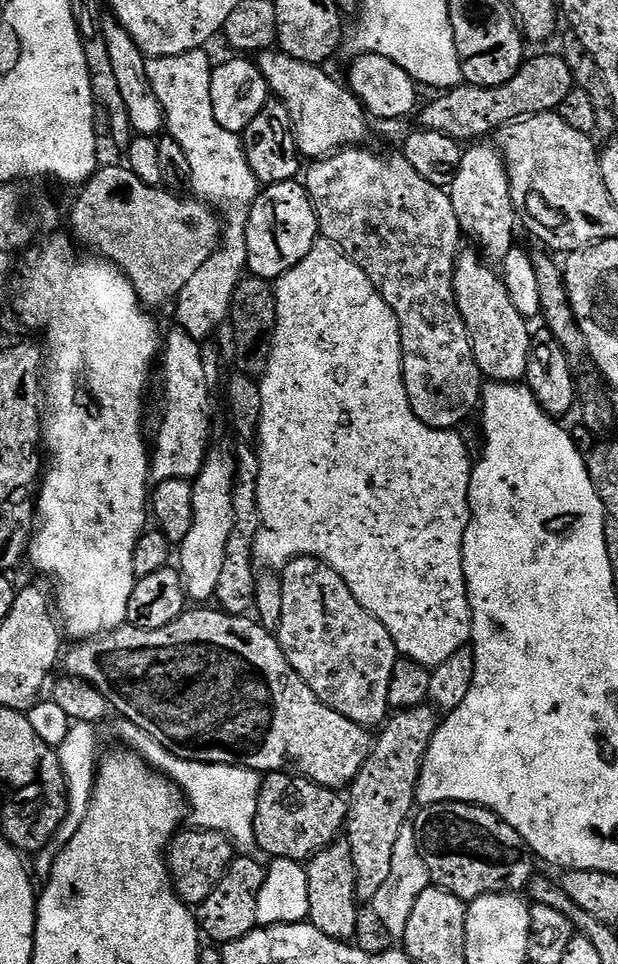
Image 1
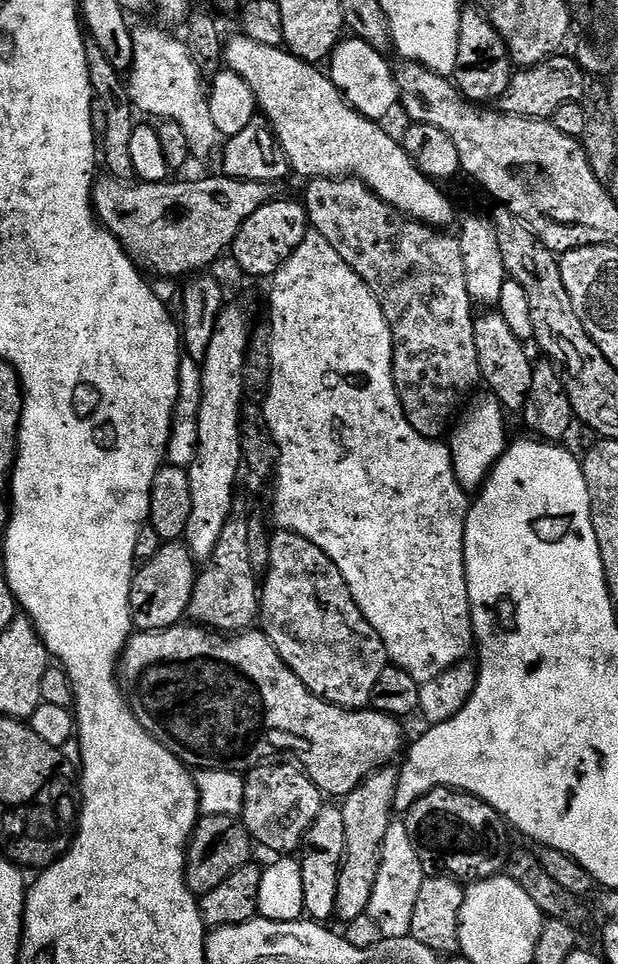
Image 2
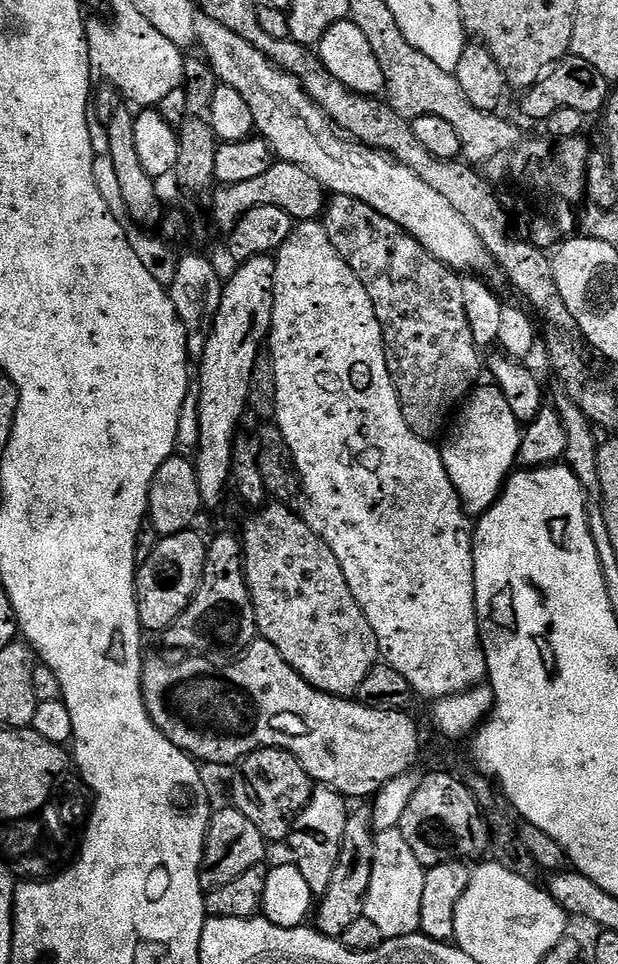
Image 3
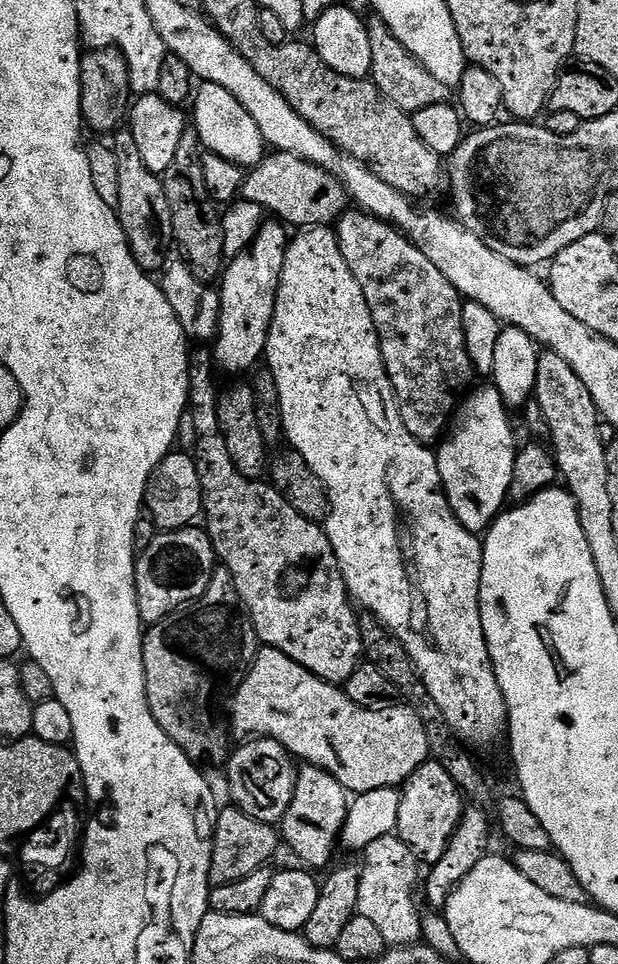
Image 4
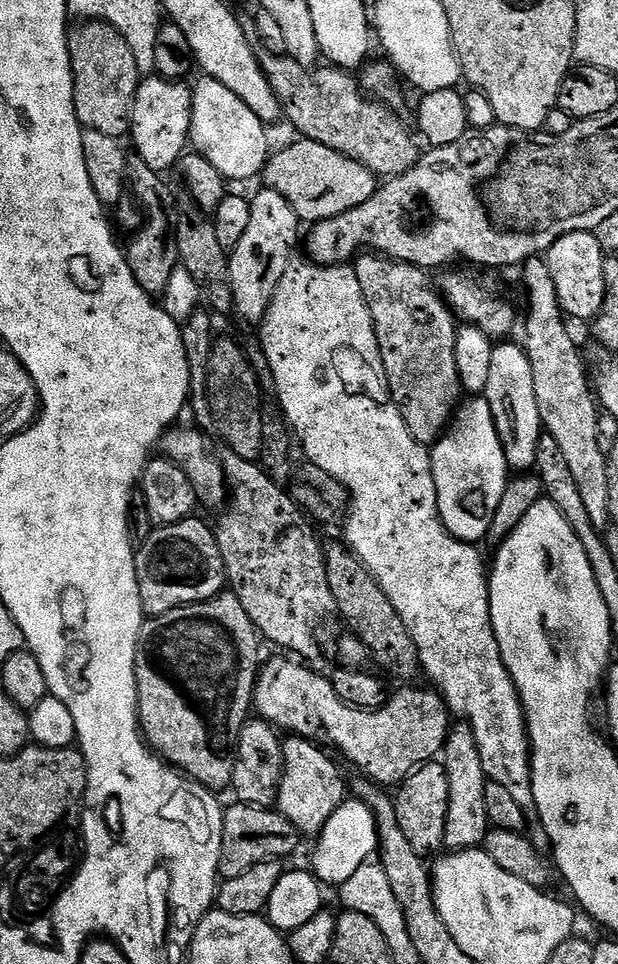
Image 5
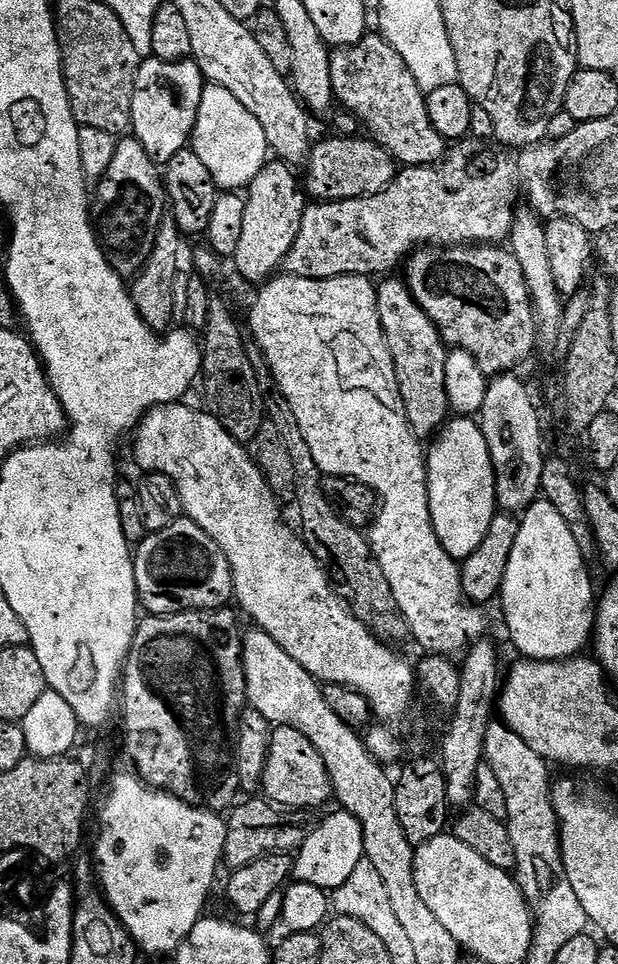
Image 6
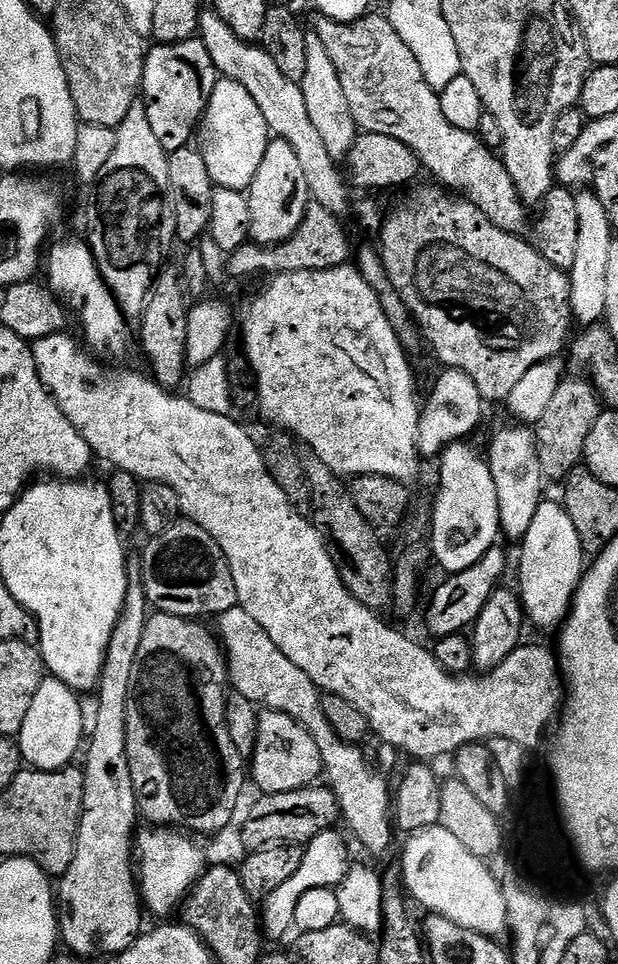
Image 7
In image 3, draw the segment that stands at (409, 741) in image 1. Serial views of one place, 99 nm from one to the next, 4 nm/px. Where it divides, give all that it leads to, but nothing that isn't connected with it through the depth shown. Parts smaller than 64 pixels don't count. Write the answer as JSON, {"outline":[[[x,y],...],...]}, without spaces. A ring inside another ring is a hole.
{"outline":[[[367,807],[349,811],[346,822],[346,834],[342,834],[342,846],[338,854],[338,866],[334,866],[334,874],[330,878],[330,886],[326,889],[326,894],[319,897],[314,908],[314,927],[323,936],[333,938],[343,938],[346,929],[350,927],[350,922],[358,922],[358,918],[364,915],[364,903],[366,902],[366,890],[370,890],[370,870],[374,870],[374,842],[376,832],[372,826],[372,814]]]}

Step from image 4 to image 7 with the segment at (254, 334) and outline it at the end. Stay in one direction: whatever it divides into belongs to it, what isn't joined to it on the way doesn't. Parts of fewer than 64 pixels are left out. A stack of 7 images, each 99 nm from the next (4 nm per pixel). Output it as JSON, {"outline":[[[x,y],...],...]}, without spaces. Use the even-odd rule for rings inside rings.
{"outline":[[[269,139],[266,154],[262,154],[262,166],[258,166],[258,174],[254,174],[254,182],[246,189],[246,195],[250,202],[250,237],[255,243],[265,246],[281,244],[298,230],[310,197],[298,154],[294,154],[290,142]]]}

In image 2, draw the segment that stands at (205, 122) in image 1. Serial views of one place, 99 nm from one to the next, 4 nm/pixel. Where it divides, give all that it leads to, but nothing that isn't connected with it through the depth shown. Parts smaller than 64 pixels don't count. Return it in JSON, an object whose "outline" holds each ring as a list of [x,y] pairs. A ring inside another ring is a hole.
{"outline":[[[137,27],[132,34],[133,58],[130,71],[126,76],[128,97],[132,99],[137,113],[157,116],[157,121],[173,120],[186,130],[188,145],[193,157],[204,160],[216,148],[218,133],[210,118],[210,106],[206,84],[202,79],[200,67],[188,53],[183,39],[175,40],[156,28]]]}

